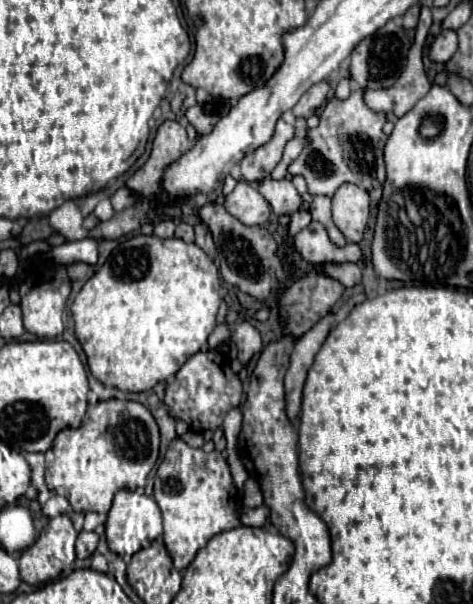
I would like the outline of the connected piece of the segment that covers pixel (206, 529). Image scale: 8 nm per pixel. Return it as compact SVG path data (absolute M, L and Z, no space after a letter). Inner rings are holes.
M173 440L155 476L155 500L163 512L163 542L177 570L185 570L195 554L219 532L237 528L237 488L227 458L221 452L203 452L183 440Z

